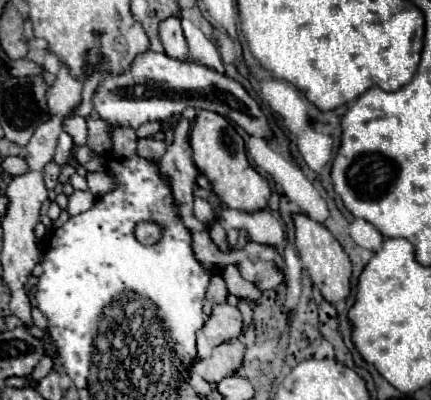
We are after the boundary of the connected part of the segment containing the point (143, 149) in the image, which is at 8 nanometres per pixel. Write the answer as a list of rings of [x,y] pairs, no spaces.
[[[144,138],[138,142],[138,154],[158,162],[166,152],[166,144],[162,140],[154,140],[154,138]]]

